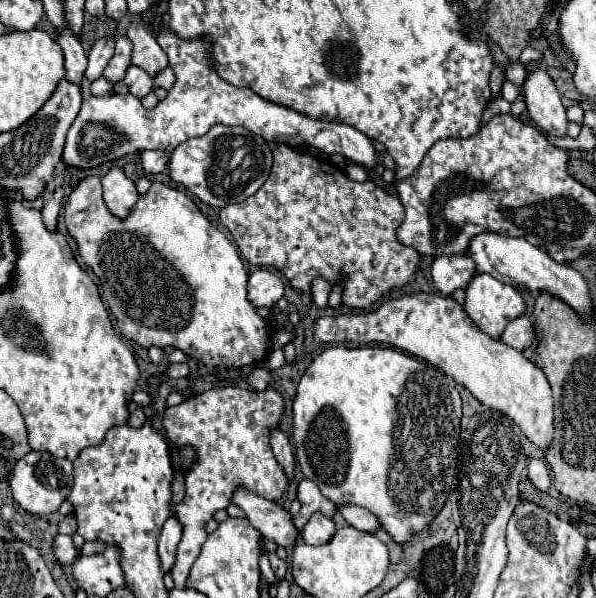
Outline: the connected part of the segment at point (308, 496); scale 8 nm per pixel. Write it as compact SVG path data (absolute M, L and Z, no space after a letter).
M306 478L300 480L300 484L298 484L298 500L300 500L300 504L302 504L300 514L294 518L294 526L298 528L298 532L306 526L308 518L310 518L314 512L322 512L324 516L332 516L334 510L336 510L336 506L330 504L330 500L326 500L326 498L320 494L318 486L316 486L312 480L306 480Z

